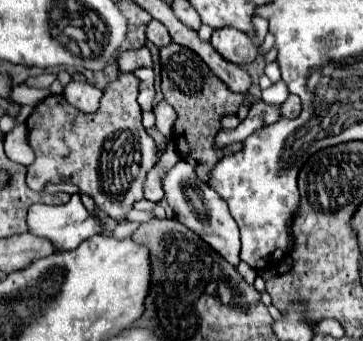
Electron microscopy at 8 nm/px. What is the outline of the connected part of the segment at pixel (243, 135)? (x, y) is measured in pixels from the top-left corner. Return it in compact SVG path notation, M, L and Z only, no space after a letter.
M255 103L249 109L249 115L243 123L239 123L237 129L223 129L215 141L219 145L227 145L231 141L245 141L249 135L253 135L257 129L273 125L275 121L281 119L281 105L269 105L269 103Z

